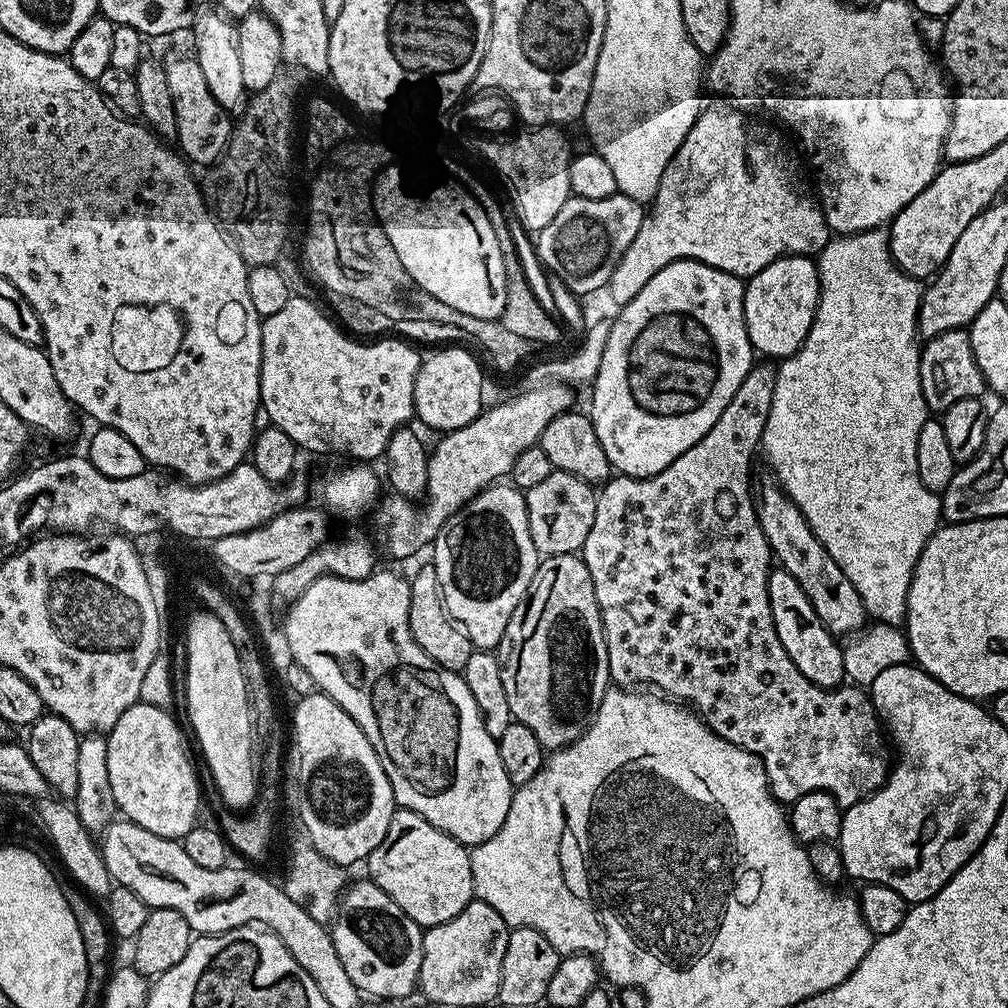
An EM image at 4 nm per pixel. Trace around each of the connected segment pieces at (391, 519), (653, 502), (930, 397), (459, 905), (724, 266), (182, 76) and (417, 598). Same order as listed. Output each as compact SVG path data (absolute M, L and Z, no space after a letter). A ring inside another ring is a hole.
M545 382L530 388L521 396L512 396L494 405L489 412L488 409L481 411L474 422L443 433L437 439L440 441L436 448L434 444L428 458L428 491L423 501L424 508L415 508L417 505L413 501L395 494L385 495L375 505L371 513L370 536L381 553L384 551L396 560L404 560L419 548L427 549L442 526L463 504L468 504L485 488L503 481L512 471L514 458L518 458L522 450L537 447L542 430L546 430L558 414L573 407L573 389L567 384Z
M768 362L753 363L752 368L742 378L742 386L734 390L734 398L722 410L718 422L710 426L710 430L686 454L674 458L666 470L646 480L637 476L613 475L596 492L596 509L594 510L594 526L590 526L590 534L586 534L586 542L582 555L586 562L586 570L590 570L590 582L594 582L594 598L598 598L600 617L606 638L606 654L608 655L608 675L611 683L616 686L651 686L685 705L691 706L701 720L712 729L714 734L721 736L739 748L745 748L764 763L768 775L768 784L772 787L772 796L781 804L790 806L802 794L811 792L828 792L838 802L840 809L849 808L862 802L870 794L874 794L888 779L890 756L884 745L885 733L882 721L872 705L872 697L863 687L841 686L839 688L819 688L810 682L790 662L790 654L782 646L778 638L778 630L774 626L774 618L770 614L770 598L768 597L768 574L770 569L764 565L764 551L768 548L766 534L762 534L762 526L756 515L756 501L752 499L748 471L752 468L752 455L757 455L764 438L766 418L770 418L770 406L774 402L774 382L776 368Z
M964 328L946 330L921 347L920 377L922 398L926 398L926 406L932 414L942 414L947 408L954 406L954 402L962 402L962 398L980 398L986 392L982 370L978 370L974 350Z
M405 808L393 812L392 821L386 830L386 838L382 838L382 842L378 842L375 850L368 855L366 867L372 883L377 884L390 898L394 898L394 902L402 906L407 916L424 930L454 918L474 898L472 857L469 849L459 844L450 834L426 822L426 818L422 818L417 812Z
M712 104L708 108L707 105L682 146L678 146L674 158L670 158L658 194L638 226L634 242L626 246L626 254L622 254L620 261L611 265L606 292L612 295L616 306L629 304L658 270L675 260L697 260L714 270L750 278L779 257L819 255L831 240L832 231L825 222L824 212L813 197L808 198L802 192L777 132L751 124L743 116L745 113L736 108L724 104Z
M195 55L163 57L162 63L170 85L170 94L174 94L174 118L176 119L174 140L179 151L193 165L194 163L215 165L224 155L224 148L228 145L228 139L232 137L233 117L224 112L222 106L218 106L218 98L210 94L206 74L202 74L202 66L198 66Z
M424 562L424 565L413 576L410 576L408 617L410 618L410 634L414 638L414 642L418 642L418 646L422 646L426 655L434 658L434 662L438 662L438 666L451 672L460 672L461 669L464 669L474 649L463 628L452 619L451 614L446 610L442 590L438 586L438 574L431 562Z

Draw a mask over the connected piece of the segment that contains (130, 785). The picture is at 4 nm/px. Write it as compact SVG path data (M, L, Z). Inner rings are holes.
M137 702L128 707L122 718L118 718L111 732L107 733L106 739L110 786L114 790L117 809L129 821L150 830L151 834L179 841L190 829L197 827L196 811L200 808L200 784L196 781L192 760L184 749L184 736L172 714L167 708Z

